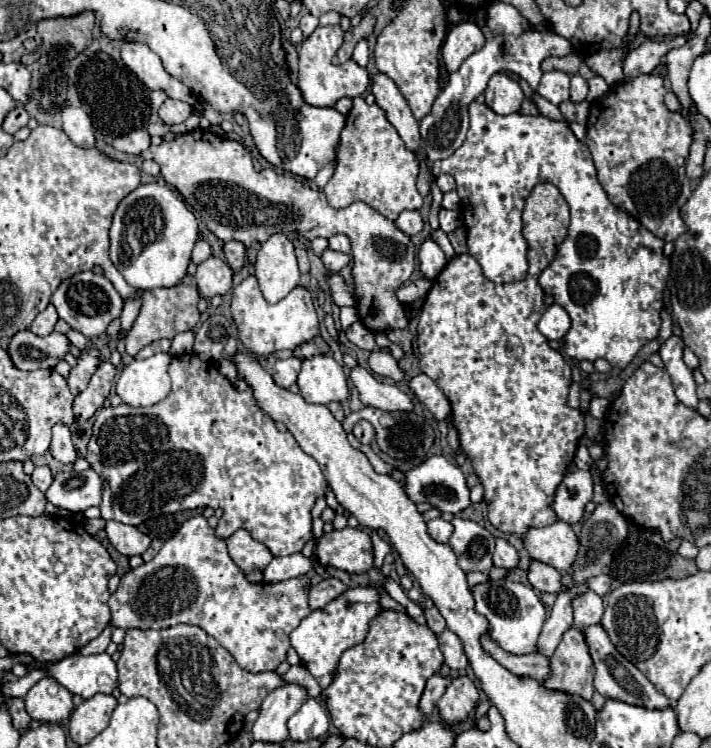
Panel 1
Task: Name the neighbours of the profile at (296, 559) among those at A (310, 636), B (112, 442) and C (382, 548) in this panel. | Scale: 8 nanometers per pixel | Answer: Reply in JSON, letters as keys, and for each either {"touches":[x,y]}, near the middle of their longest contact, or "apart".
{"A":"apart","B":{"touches":[287,554]},"C":"apart"}

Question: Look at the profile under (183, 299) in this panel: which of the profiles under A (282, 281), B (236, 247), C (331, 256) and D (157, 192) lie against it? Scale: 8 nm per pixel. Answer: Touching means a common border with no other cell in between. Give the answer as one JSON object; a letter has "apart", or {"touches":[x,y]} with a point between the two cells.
{"A":"apart","B":"apart","C":"apart","D":{"touches":[163,286]}}

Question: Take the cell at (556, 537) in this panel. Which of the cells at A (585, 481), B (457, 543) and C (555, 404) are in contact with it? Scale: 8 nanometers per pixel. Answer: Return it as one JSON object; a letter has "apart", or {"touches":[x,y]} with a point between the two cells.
{"A":{"touches":[565,521]},"B":"apart","C":{"touches":[538,526]}}

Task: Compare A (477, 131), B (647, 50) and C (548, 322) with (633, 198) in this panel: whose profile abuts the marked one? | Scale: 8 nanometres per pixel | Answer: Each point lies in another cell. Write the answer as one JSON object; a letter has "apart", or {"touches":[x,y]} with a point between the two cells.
{"A":{"touches":[597,176]},"B":{"touches":[637,76]},"C":"apart"}

